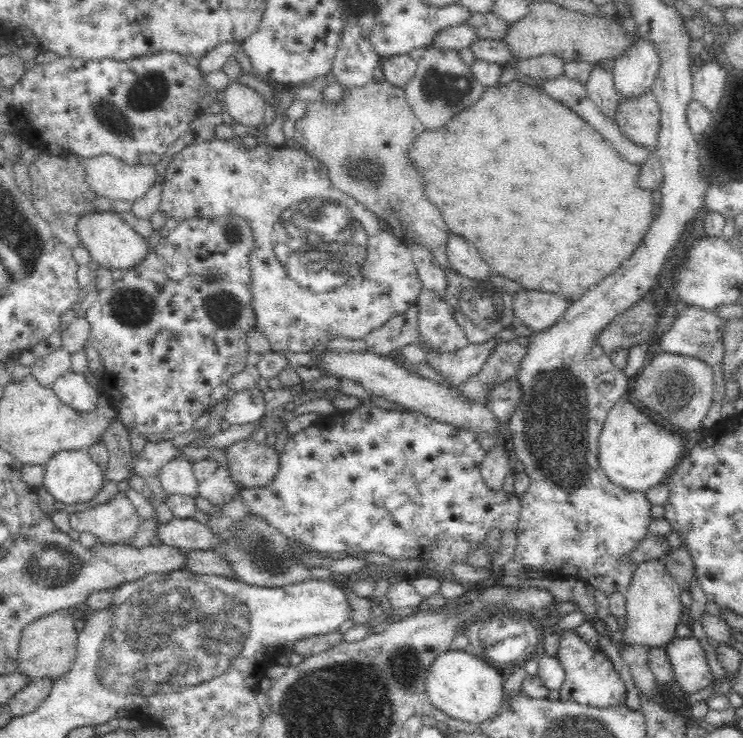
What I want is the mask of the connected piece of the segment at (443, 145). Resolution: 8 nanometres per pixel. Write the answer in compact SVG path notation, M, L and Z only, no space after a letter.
M522 78L507 85L488 88L478 102L466 108L448 126L442 126L440 130L424 130L420 138L414 142L414 146L410 148L410 156L412 161L416 162L414 165L424 173L426 197L440 209L449 232L460 234L467 241L474 243L482 261L486 262L488 268L498 276L505 276L524 289L557 294L560 298L566 299L570 305L576 302L586 290L590 290L592 286L598 286L598 282L614 274L624 262L628 261L642 244L650 226L656 220L658 207L654 203L651 190L638 186L640 165L629 163L576 112L554 101L541 90L537 90L534 85L527 85Z

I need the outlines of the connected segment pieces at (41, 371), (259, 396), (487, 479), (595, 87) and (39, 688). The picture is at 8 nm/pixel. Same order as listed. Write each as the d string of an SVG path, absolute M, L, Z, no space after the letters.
M63 348L38 358L36 364L31 366L31 375L40 386L52 387L54 382L70 371L71 354Z
M257 387L239 391L228 401L223 420L230 426L255 423L264 415L264 401L263 393Z
M496 445L487 454L481 467L481 476L484 480L484 485L488 487L490 493L501 491L506 475L512 472L512 463L513 457L509 450L502 447L502 445Z
M595 64L591 68L588 80L584 83L591 100L596 107L607 117L613 118L618 110L618 102L621 100L621 94L614 85L614 79L611 69L606 69L600 64Z
M52 677L31 680L7 702L13 716L22 716L34 712L48 698L53 684Z

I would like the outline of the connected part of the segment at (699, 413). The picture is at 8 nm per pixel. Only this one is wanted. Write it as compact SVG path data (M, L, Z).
M662 352L653 357L646 368L639 370L637 376L631 384L630 398L660 414L680 433L698 431L703 427L702 422L712 408L714 398L714 380L709 364L697 358Z

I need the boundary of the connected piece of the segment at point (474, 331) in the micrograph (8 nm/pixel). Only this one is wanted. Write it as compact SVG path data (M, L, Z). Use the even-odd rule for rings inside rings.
M446 267L444 299L452 309L454 320L467 334L470 343L486 342L501 330L509 328L516 322L513 315L512 299L506 291L495 289L490 280L469 279Z

